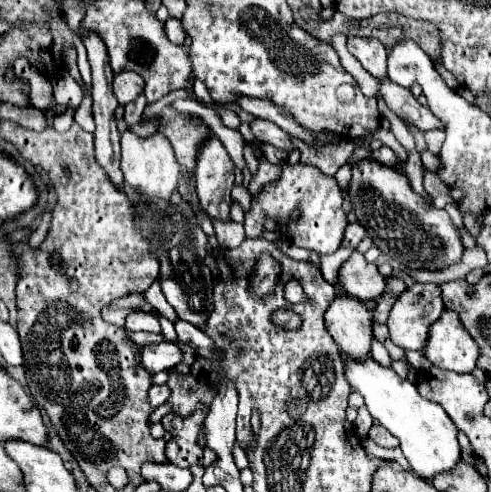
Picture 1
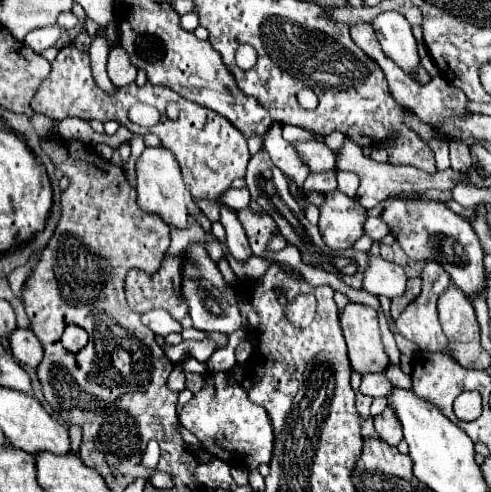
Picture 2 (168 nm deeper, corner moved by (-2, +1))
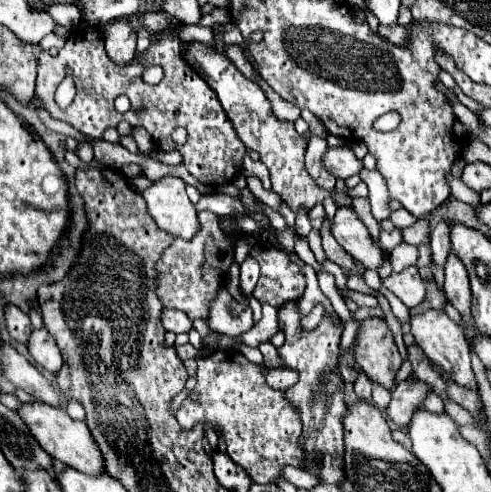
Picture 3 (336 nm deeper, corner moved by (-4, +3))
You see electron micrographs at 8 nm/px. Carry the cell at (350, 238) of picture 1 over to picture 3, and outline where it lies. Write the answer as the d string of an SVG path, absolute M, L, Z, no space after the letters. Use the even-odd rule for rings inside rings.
M400 208L400 210L396 210L396 212L392 212L392 214L390 214L390 222L392 222L398 230L402 230L402 228L412 226L412 224L416 222L416 218L414 218L408 210Z

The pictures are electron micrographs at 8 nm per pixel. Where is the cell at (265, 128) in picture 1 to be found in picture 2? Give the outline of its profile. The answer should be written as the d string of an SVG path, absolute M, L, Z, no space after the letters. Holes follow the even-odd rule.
M294 142L298 156L310 166L312 172L328 172L336 168L336 154L322 142Z

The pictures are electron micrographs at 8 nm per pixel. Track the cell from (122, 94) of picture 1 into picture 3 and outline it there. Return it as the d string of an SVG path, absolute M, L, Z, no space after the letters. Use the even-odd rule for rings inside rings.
M108 22L104 26L104 32L104 44L110 60L114 60L116 64L128 64L130 60L134 60L136 32L128 26L128 22Z

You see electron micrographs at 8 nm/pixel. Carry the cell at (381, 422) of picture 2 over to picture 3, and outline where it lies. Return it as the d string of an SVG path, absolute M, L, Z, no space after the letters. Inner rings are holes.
M416 380L416 382L400 382L394 390L392 390L392 400L386 408L386 416L398 424L400 428L410 424L410 418L414 414L414 408L420 408L424 402L424 396L430 392L430 388Z

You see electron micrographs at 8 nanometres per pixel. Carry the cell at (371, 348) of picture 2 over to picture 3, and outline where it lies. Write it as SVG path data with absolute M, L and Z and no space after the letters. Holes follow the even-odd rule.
M366 318L360 322L352 352L356 366L370 380L382 384L384 388L394 386L394 374L398 372L402 358L394 344L392 332L382 318Z

